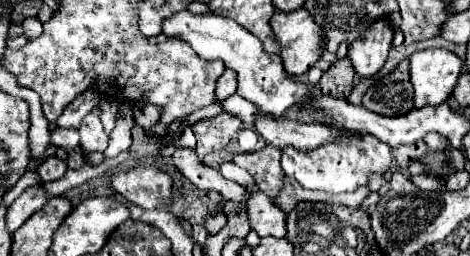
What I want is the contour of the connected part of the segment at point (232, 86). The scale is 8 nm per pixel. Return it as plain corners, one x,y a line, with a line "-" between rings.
224,69
224,73
218,77
218,83
216,83
216,97
220,101
224,101
226,97
234,95
236,93
236,73
232,69

